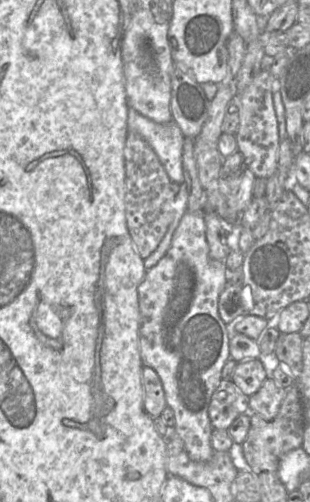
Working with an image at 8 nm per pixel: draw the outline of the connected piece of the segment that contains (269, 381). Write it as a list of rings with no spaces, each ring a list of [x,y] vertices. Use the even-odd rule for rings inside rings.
[[[268,377],[260,389],[249,396],[249,413],[258,414],[264,420],[273,420],[280,409],[285,396],[283,388],[272,377]]]

